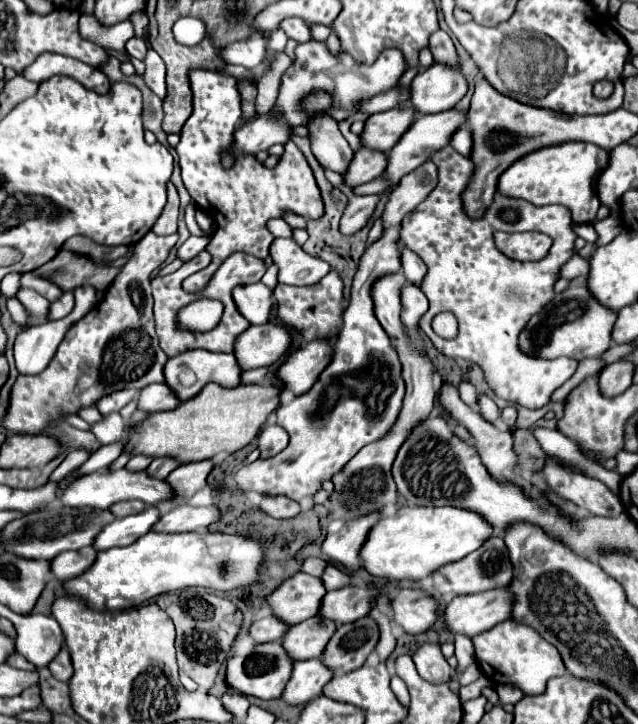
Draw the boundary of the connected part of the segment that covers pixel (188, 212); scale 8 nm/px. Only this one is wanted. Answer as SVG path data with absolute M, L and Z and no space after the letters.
M191 202L185 209L185 223L193 236L207 236L206 233L202 232L195 220L195 213L198 210L198 206L195 202Z

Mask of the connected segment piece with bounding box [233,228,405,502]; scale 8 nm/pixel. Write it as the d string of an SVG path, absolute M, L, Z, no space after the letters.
M387 228L383 232L383 238L371 244L367 252L363 254L359 270L353 278L351 300L343 314L343 330L333 344L331 362L321 372L321 376L317 378L317 382L313 384L309 392L293 398L289 404L279 406L275 412L277 424L283 427L291 438L289 446L271 460L259 458L253 464L241 466L241 470L235 472L233 480L243 492L257 492L257 494L271 494L271 496L285 494L297 502L303 496L313 496L321 488L321 480L329 480L333 472L339 472L363 446L383 438L389 432L391 422L397 420L403 394L405 394L405 382L401 378L401 362L399 362L399 354L395 354L395 348L391 346L389 336L385 334L385 330L375 318L375 306L371 298L371 288L381 276L389 276L401 270L397 242L399 242L399 230Z

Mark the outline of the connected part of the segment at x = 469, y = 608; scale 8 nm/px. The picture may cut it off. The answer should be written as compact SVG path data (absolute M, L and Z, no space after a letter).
M497 588L491 592L479 592L479 594L471 594L471 596L455 596L445 606L443 622L445 622L445 628L453 636L463 634L467 638L475 638L477 634L483 634L483 632L491 630L495 624L507 620L509 612L511 612L511 594L507 592L507 588Z

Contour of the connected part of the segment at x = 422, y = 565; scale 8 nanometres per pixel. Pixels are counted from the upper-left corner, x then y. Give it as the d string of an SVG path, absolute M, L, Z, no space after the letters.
M401 508L393 518L381 518L371 528L367 540L359 550L363 568L373 578L385 580L421 580L437 568L455 562L475 548L479 548L489 536L491 526L475 512L461 508Z

